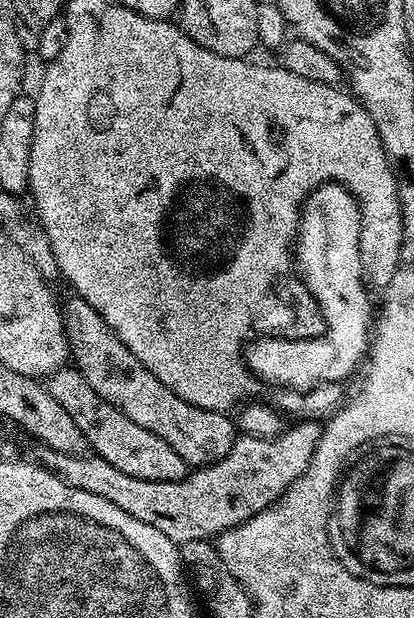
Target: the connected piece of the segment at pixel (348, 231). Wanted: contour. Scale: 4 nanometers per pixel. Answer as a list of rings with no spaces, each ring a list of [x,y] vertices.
[[[330,183],[319,186],[309,194],[301,210],[301,224],[295,242],[295,261],[301,264],[299,273],[308,289],[312,285],[321,285],[318,301],[327,301],[329,314],[325,320],[330,327],[326,328],[321,337],[313,340],[282,340],[278,344],[277,365],[265,365],[266,342],[257,339],[248,346],[247,365],[262,382],[270,381],[273,387],[308,391],[332,381],[344,382],[345,377],[351,376],[356,371],[357,364],[366,360],[367,350],[371,345],[371,318],[375,309],[374,306],[373,309],[369,306],[370,290],[367,288],[365,264],[361,257],[361,209],[353,194],[345,186]]]

